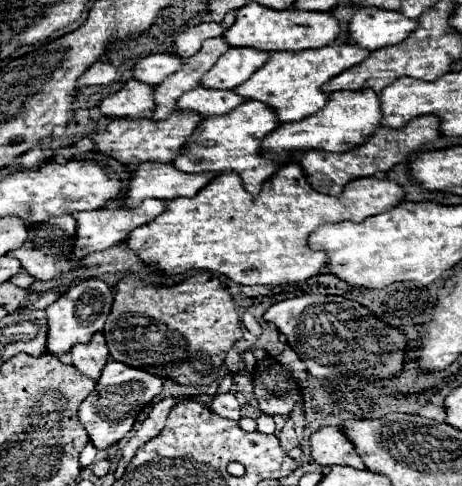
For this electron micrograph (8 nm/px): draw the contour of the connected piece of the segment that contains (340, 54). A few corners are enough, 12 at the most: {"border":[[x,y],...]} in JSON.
{"border":[[357,44],[273,52],[237,94],[281,122],[327,104],[321,90],[371,52]]}

